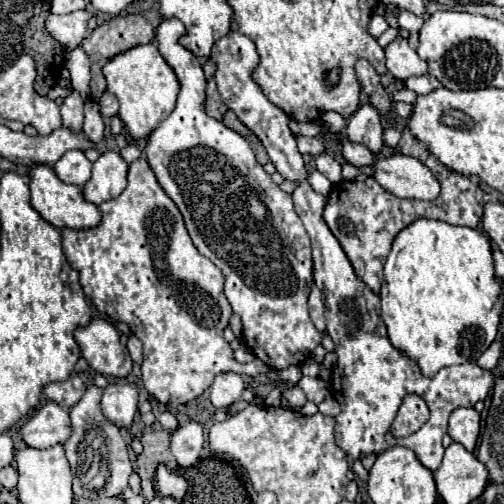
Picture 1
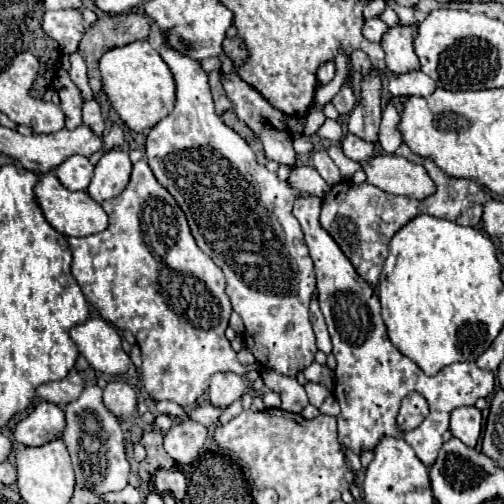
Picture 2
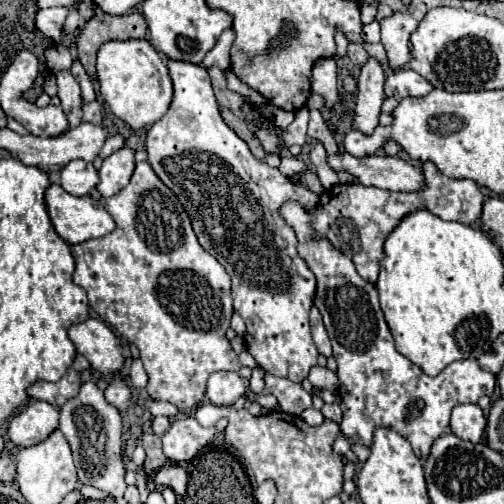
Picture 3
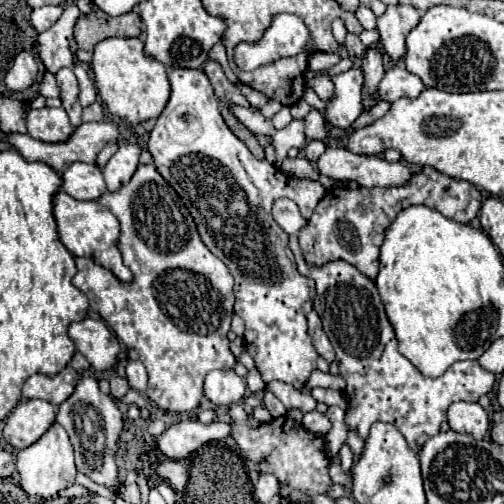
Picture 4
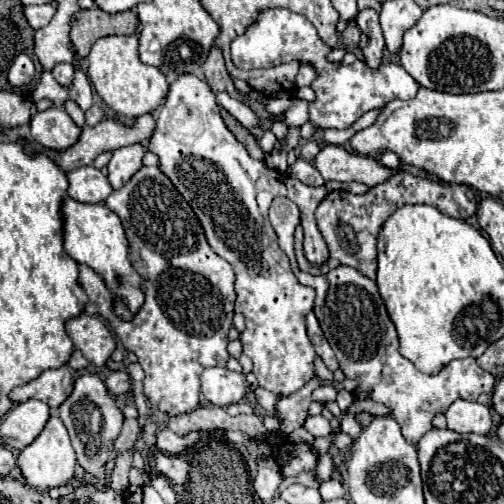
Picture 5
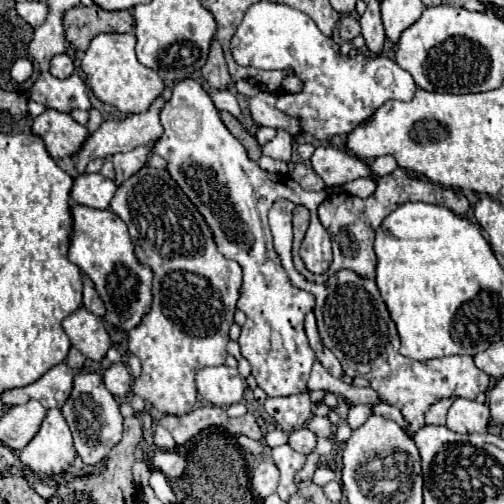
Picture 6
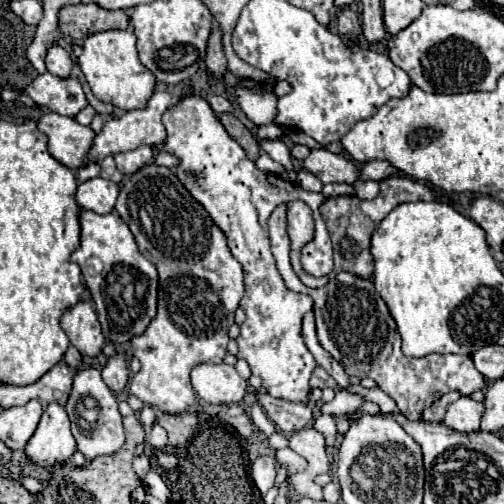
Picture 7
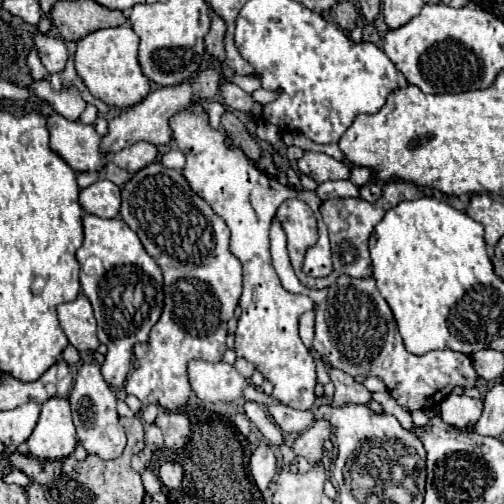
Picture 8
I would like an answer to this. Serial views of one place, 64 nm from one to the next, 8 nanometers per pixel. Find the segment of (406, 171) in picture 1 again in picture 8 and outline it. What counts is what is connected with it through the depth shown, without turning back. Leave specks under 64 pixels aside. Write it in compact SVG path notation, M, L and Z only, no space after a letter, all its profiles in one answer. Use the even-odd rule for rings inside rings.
M306 152L298 160L298 170L312 180L326 182L326 180L344 180L350 176L350 168L344 162L338 162L326 154L316 154L316 152Z

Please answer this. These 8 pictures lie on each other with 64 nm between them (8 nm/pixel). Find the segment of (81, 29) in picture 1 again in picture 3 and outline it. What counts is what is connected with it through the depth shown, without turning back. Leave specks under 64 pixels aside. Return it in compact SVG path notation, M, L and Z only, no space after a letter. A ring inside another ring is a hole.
M44 8L44 10L38 10L36 28L42 34L54 38L54 40L58 40L62 36L62 42L68 46L70 44L70 36L66 36L62 32L62 22L64 22L66 14L68 14L68 8Z

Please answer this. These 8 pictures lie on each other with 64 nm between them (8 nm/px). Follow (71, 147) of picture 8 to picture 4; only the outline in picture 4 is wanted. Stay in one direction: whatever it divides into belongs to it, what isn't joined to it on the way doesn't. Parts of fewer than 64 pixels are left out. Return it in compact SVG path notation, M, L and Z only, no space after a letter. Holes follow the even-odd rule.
M64 108L30 110L26 124L28 124L28 134L32 138L42 140L42 142L50 142L50 144L70 140L72 132L76 130L76 128L72 128Z

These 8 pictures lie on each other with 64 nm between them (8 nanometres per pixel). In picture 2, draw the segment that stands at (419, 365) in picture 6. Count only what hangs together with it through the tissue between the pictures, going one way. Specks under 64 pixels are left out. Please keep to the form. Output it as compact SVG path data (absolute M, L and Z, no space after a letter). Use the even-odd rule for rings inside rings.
M302 192L302 198L294 202L292 216L302 226L304 242L314 262L318 302L332 338L332 354L338 362L334 370L334 396L342 408L338 416L338 440L340 444L360 454L362 450L372 450L378 440L388 434L406 440L414 448L416 456L426 466L430 466L436 460L436 454L444 442L442 436L448 430L450 412L458 406L472 406L478 398L488 398L494 392L494 374L488 370L480 370L474 362L456 362L442 368L436 376L426 376L410 358L400 354L388 338L386 324L380 316L380 300L374 288L358 276L352 262L320 226L320 204L320 198ZM410 392L418 392L426 398L426 402L430 404L430 414L418 428L402 432L398 430L396 416L402 400Z

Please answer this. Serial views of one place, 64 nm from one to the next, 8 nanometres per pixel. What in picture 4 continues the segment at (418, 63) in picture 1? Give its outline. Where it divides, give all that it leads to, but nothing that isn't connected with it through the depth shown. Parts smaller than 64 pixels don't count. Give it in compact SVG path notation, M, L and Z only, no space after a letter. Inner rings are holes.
M410 4L388 6L386 12L378 18L378 32L382 38L382 46L394 62L402 60L406 52L404 38L418 22L420 22L420 12Z

